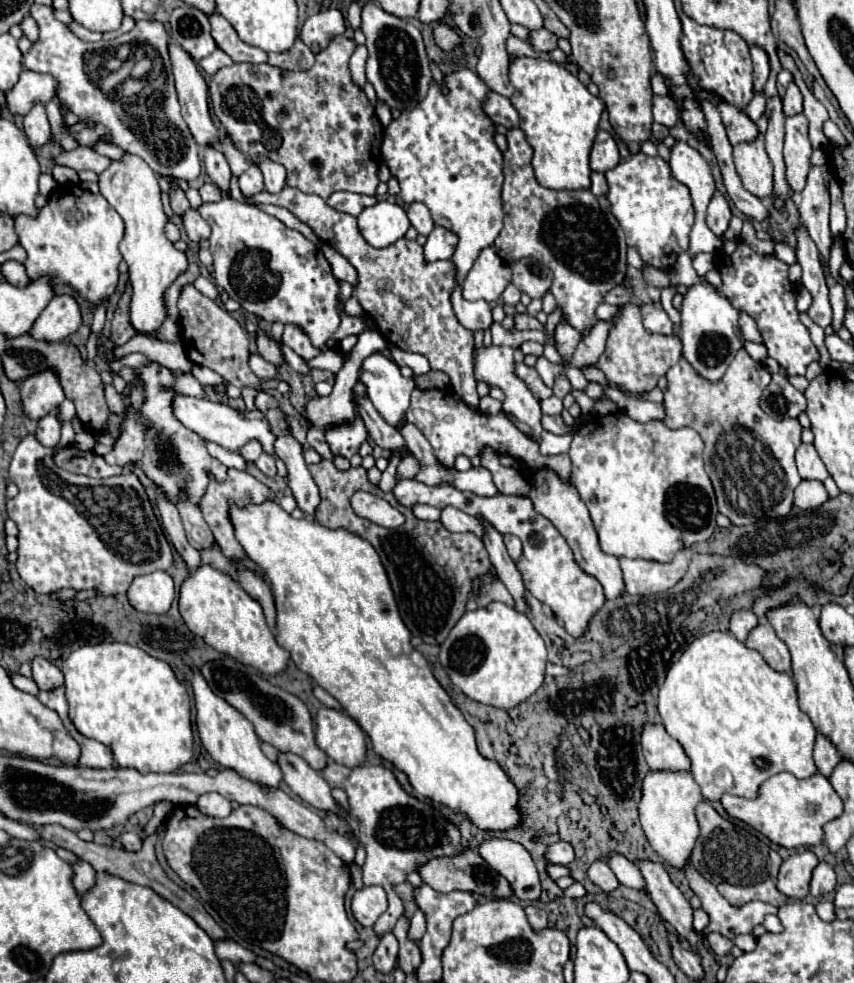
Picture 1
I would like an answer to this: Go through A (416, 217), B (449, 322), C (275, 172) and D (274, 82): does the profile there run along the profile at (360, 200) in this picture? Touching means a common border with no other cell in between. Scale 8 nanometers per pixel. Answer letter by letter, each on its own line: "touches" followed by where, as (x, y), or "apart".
A: apart
B: touches (339, 211)
C: apart
D: touches (350, 191)

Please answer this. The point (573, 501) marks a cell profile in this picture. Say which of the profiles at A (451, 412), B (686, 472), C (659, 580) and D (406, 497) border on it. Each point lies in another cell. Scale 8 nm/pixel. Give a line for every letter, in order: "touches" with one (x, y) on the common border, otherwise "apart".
A: touches (551, 471)
B: touches (592, 522)
C: touches (622, 575)
D: touches (569, 547)

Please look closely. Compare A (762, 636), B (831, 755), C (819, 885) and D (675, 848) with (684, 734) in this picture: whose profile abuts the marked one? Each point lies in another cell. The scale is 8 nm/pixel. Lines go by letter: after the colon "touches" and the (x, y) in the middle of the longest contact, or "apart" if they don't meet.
A: touches (764, 659)
B: touches (812, 753)
C: apart
D: touches (697, 783)

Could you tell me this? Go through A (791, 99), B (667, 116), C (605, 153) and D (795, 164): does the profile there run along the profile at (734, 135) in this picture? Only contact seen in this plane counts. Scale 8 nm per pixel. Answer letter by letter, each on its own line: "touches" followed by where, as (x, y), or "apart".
A: apart
B: apart
C: apart
D: apart

